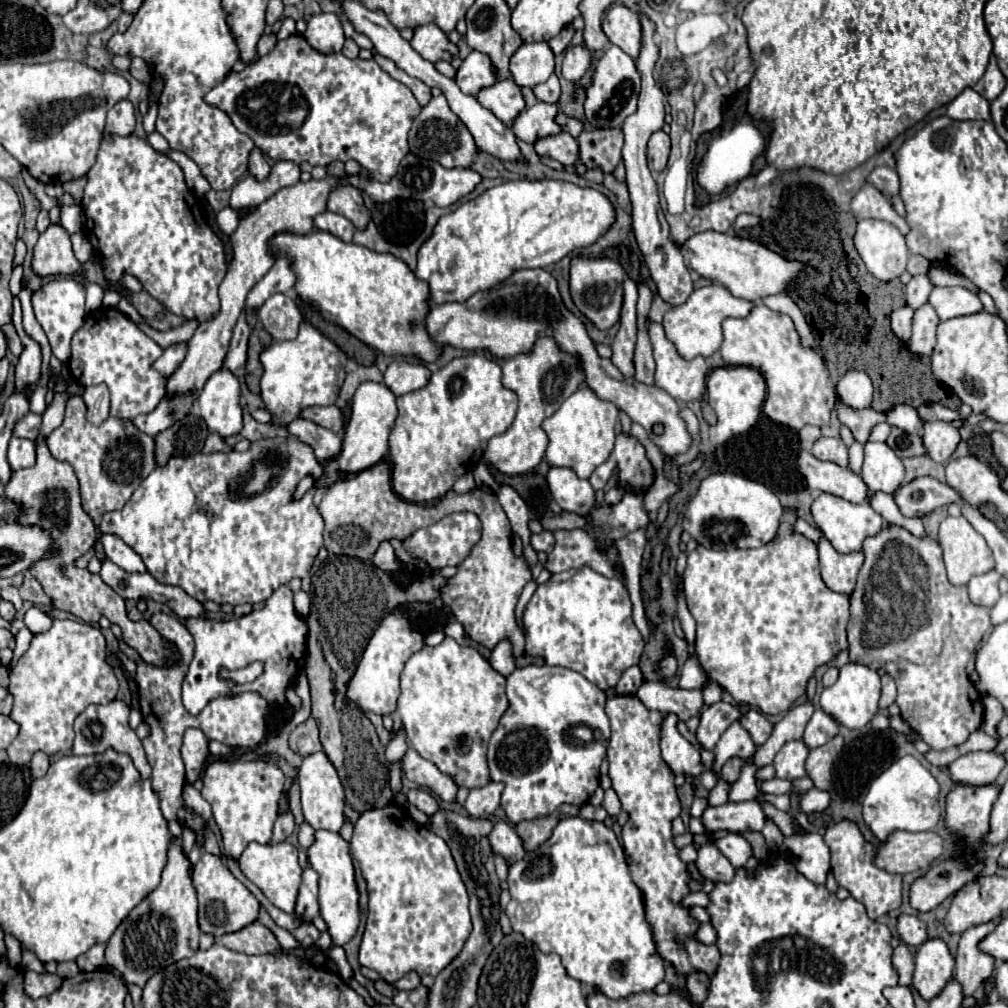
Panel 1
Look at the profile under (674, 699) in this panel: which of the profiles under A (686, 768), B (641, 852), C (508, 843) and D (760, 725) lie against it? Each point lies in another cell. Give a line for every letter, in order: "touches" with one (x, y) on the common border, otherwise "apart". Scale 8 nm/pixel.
A: touches (673, 714)
B: touches (647, 707)
C: apart
D: apart

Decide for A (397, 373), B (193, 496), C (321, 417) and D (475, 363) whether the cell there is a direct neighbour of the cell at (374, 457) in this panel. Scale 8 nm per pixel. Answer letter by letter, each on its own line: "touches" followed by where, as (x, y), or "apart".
A: touches (389, 388)
B: touches (319, 478)
C: touches (344, 425)
D: touches (392, 427)

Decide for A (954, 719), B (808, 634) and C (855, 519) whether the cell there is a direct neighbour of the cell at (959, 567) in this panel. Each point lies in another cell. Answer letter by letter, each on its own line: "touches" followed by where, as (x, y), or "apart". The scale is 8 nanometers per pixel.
A: touches (944, 567)
B: apart
C: apart

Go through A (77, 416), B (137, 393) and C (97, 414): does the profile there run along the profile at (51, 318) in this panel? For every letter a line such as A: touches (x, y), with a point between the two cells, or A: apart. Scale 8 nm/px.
A: apart
B: touches (72, 338)
C: apart

